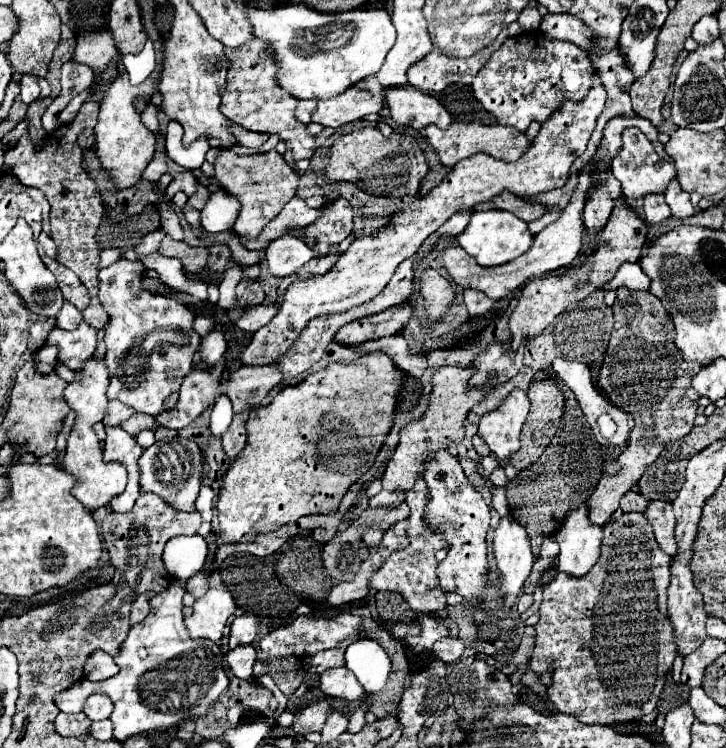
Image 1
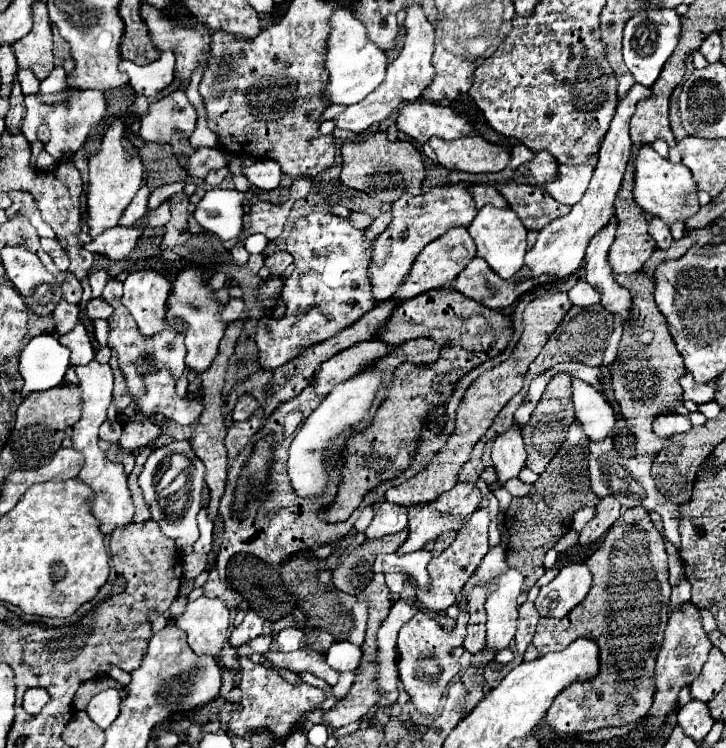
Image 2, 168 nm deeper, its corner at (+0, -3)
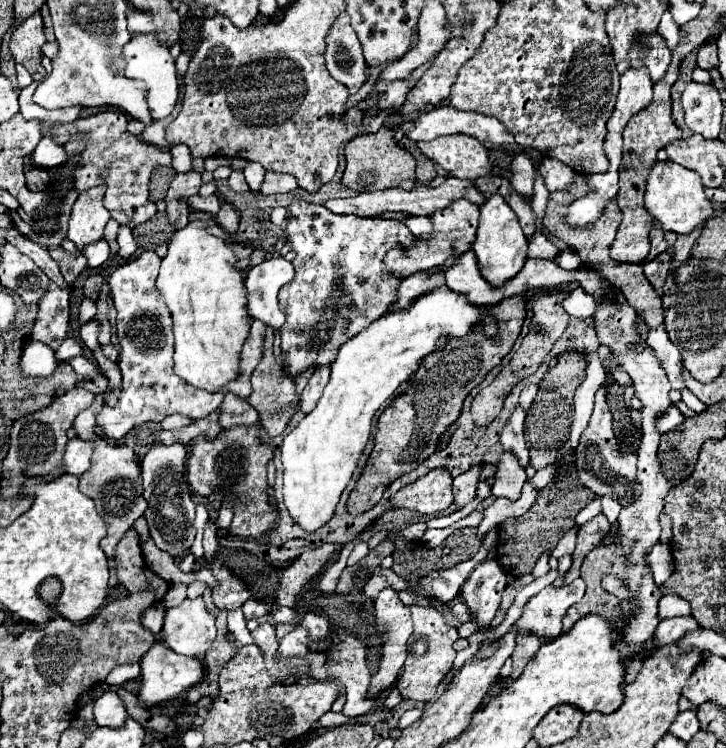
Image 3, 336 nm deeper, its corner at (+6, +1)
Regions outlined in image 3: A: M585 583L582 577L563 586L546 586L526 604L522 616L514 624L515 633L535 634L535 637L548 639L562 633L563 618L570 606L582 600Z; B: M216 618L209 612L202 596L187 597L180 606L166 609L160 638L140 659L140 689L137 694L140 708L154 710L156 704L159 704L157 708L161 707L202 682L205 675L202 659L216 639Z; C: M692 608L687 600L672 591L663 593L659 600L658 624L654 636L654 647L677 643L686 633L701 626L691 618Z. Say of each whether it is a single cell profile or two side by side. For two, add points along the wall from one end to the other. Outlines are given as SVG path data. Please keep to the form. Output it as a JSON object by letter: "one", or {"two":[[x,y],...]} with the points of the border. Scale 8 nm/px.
{"A":"one","B":{"two":[[159,638],[176,653],[198,657],[201,660]]},"C":{"two":[[690,617],[675,615],[660,619]]}}

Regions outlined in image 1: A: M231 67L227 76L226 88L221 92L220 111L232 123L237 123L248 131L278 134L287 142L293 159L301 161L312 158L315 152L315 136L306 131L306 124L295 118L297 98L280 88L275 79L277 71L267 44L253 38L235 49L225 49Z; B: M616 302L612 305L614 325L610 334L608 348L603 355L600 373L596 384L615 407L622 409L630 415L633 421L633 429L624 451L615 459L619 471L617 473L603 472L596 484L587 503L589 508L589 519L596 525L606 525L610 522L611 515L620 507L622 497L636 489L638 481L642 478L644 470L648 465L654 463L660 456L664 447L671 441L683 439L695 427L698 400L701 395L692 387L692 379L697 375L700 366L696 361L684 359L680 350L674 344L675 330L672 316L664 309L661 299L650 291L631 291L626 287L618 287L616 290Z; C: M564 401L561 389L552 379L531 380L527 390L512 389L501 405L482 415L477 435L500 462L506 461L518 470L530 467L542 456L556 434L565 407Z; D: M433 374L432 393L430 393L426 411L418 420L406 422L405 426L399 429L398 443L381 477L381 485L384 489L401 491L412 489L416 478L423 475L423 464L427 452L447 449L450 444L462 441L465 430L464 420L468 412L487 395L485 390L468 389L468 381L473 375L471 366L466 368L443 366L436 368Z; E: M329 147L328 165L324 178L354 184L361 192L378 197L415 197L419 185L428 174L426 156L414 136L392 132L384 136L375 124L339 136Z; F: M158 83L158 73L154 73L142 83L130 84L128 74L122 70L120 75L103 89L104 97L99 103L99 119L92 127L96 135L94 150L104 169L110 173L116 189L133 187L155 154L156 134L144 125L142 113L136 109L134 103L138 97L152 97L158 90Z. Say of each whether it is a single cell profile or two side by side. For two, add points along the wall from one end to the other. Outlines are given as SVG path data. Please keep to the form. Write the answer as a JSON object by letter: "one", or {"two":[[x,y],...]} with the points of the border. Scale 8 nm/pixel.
{"A":"one","B":"one","C":{"two":[[527,390],[529,406],[525,421],[520,427],[519,446],[505,460]]},"D":"one","E":"one","F":"one"}

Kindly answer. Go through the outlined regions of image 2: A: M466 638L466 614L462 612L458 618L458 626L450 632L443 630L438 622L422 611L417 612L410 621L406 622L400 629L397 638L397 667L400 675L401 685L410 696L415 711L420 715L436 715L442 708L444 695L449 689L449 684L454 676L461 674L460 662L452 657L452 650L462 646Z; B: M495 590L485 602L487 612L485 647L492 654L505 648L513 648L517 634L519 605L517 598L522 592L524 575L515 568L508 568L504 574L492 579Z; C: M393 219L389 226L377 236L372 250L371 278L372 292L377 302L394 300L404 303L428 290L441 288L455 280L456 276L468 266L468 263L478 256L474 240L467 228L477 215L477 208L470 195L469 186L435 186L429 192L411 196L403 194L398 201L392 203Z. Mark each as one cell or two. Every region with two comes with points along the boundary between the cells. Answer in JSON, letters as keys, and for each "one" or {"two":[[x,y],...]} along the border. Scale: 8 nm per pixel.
{"A":"one","B":"one","C":{"two":[[466,228],[463,225],[452,227],[430,241],[419,252],[409,274],[391,299]]}}

